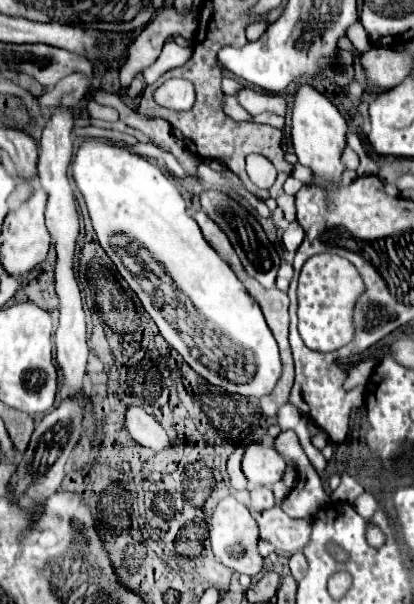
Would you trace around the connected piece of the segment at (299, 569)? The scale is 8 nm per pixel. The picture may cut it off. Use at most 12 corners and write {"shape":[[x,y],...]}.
{"shape":[[302,552],[290,556],[290,572],[300,582],[308,570],[306,556]]}

